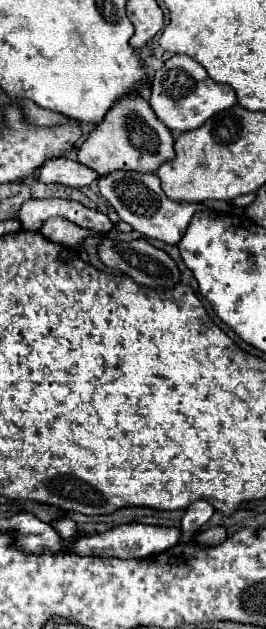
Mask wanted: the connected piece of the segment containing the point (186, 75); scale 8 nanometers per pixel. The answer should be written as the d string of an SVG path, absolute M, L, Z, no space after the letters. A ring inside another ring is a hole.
M188 55L170 57L154 75L150 89L150 107L156 117L174 133L192 131L204 125L210 117L230 109L236 105L236 93L228 85L218 85L214 81L208 83L208 73L202 65L198 65ZM196 79L204 79L204 83L196 83Z

